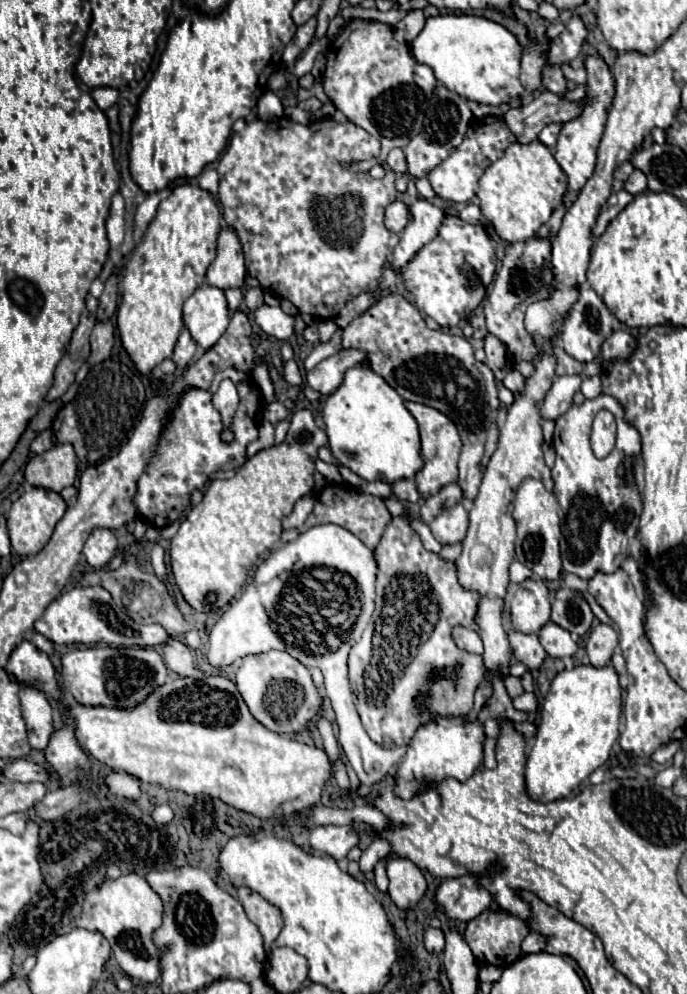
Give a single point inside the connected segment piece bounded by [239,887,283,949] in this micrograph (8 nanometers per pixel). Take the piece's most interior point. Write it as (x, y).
(267, 917)

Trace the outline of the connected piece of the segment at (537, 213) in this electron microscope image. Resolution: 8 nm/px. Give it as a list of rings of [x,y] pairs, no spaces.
[[[531,141],[527,145],[509,145],[505,155],[485,169],[479,179],[477,199],[481,213],[495,227],[497,235],[513,243],[535,237],[539,227],[549,221],[553,209],[561,203],[565,191],[567,177],[551,151],[541,141]]]

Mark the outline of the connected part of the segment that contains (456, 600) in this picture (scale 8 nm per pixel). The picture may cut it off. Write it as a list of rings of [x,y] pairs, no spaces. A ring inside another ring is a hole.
[[[397,515],[387,523],[381,541],[373,553],[379,567],[375,613],[361,641],[355,643],[349,653],[349,683],[355,693],[355,707],[361,715],[361,723],[367,735],[381,747],[401,747],[409,743],[411,735],[425,719],[415,709],[415,697],[421,693],[429,697],[431,715],[467,715],[469,719],[477,717],[473,709],[473,693],[485,681],[483,657],[459,649],[453,641],[451,631],[457,625],[479,631],[479,627],[475,625],[479,593],[467,591],[459,585],[455,563],[443,561],[443,557],[427,551],[405,515]],[[453,665],[459,665],[457,683],[451,683],[441,677],[431,679],[431,673],[435,669],[445,669]]]

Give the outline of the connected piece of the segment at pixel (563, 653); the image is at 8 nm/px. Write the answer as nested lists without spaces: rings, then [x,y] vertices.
[[[551,621],[539,631],[539,641],[551,657],[571,657],[577,651],[577,643],[571,639],[571,633]]]

